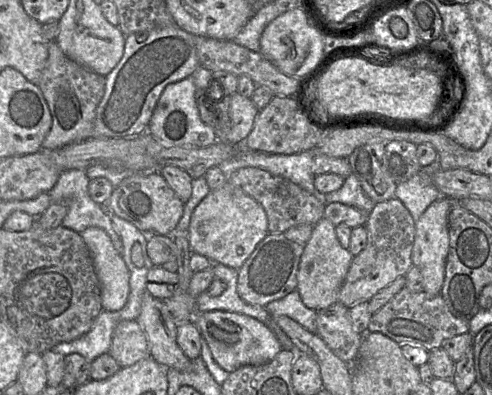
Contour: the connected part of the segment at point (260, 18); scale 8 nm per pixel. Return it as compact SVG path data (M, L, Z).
M274 2L268 3L258 10L248 20L233 41L254 52L260 52L260 37L265 27L282 12Z

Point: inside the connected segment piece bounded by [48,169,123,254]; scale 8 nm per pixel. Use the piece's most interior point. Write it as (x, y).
(72, 187)

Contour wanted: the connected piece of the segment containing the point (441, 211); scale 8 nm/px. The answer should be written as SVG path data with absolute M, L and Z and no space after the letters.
M440 196L427 207L424 213L415 222L415 237L411 253L412 264L416 266L422 274L423 291L430 295L440 294L443 286L446 259L449 251L448 215L455 203L456 201L450 199L449 197Z

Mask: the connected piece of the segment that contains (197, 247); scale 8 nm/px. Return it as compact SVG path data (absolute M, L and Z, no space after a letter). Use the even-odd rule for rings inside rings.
M227 181L222 186L210 190L195 207L188 227L188 241L192 252L206 256L214 264L223 264L237 270L268 234L264 208Z

